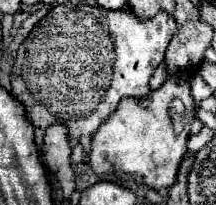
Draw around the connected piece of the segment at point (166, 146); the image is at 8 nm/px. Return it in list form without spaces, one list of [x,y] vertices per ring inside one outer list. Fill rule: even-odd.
[[[167,79],[161,89],[143,99],[121,99],[109,119],[91,137],[89,167],[97,173],[113,173],[121,179],[143,183],[153,189],[171,187],[183,155],[187,153],[189,125],[195,119],[189,79]]]

